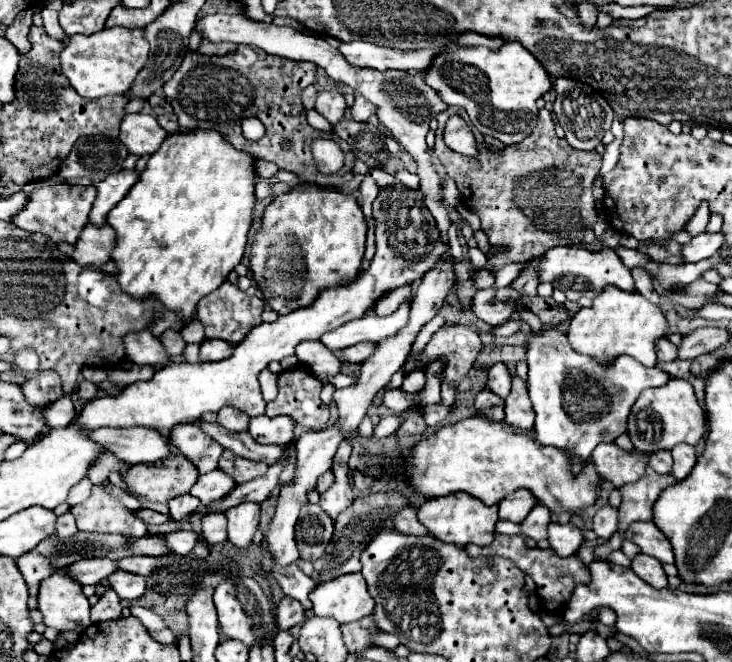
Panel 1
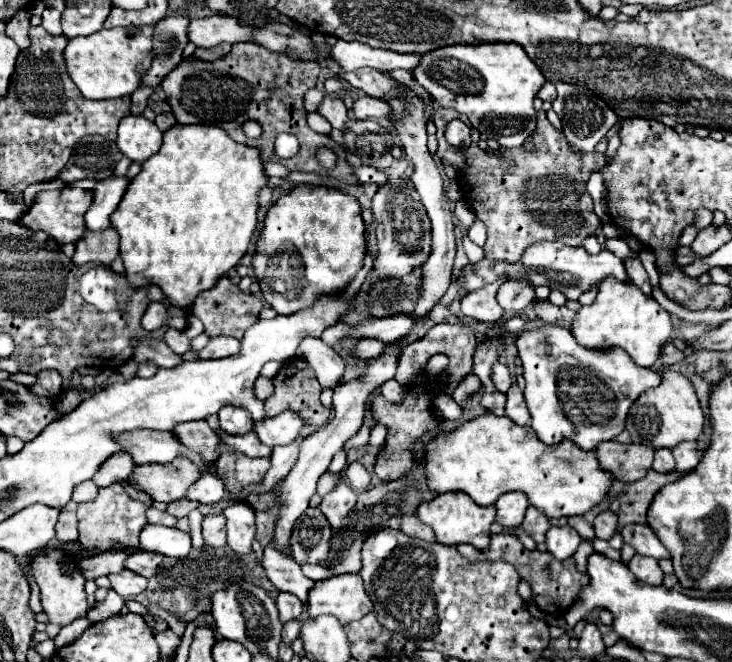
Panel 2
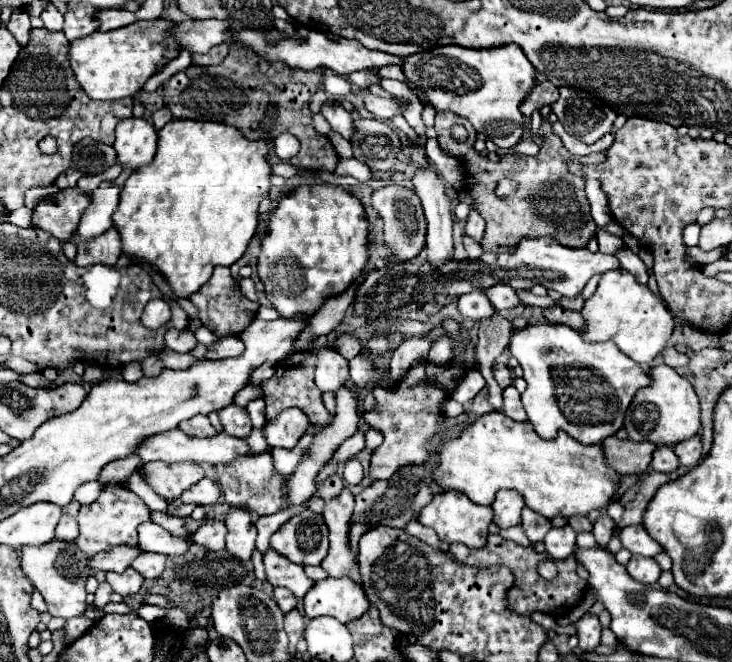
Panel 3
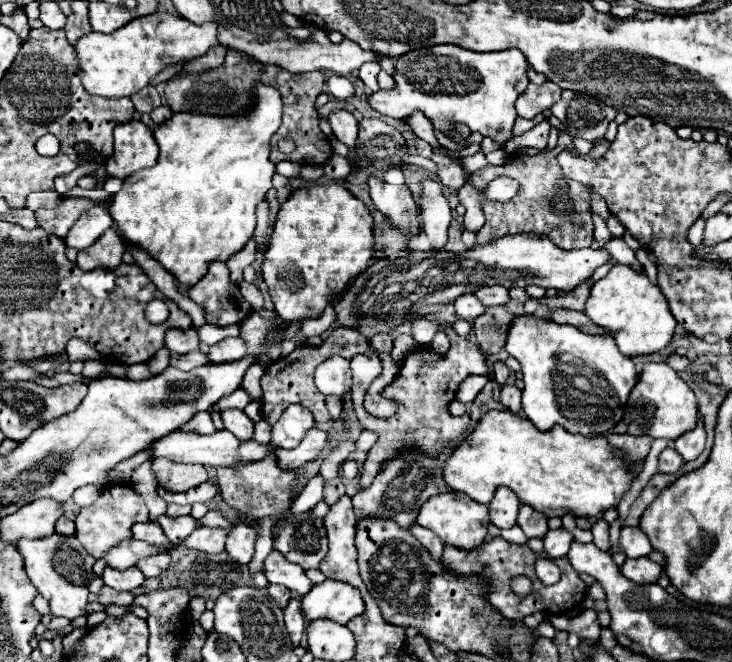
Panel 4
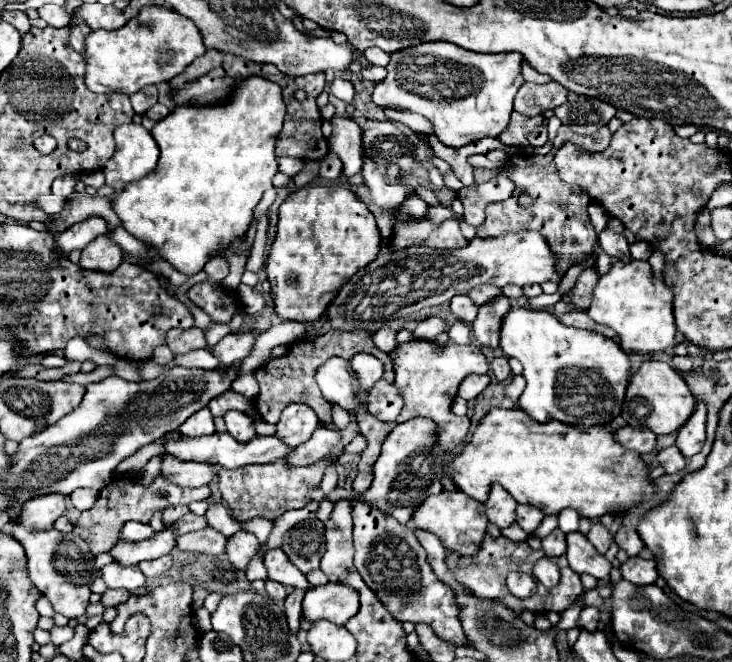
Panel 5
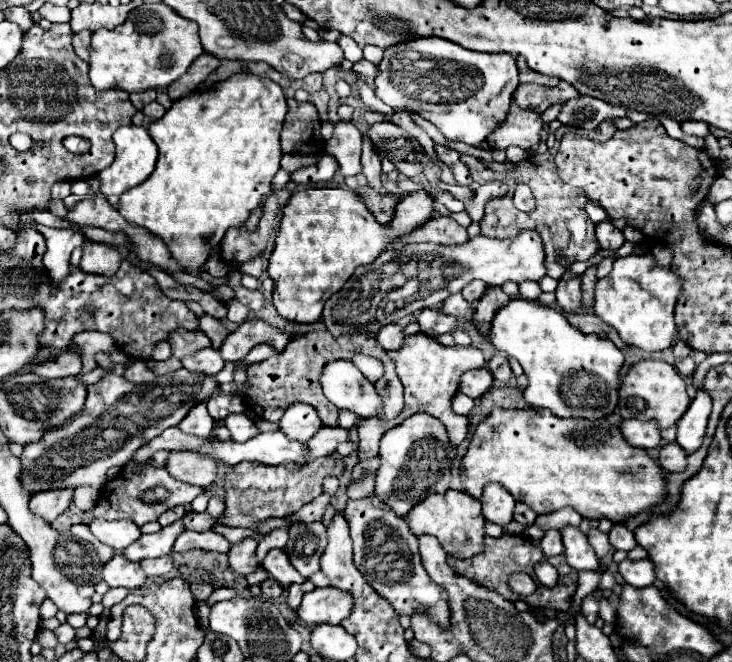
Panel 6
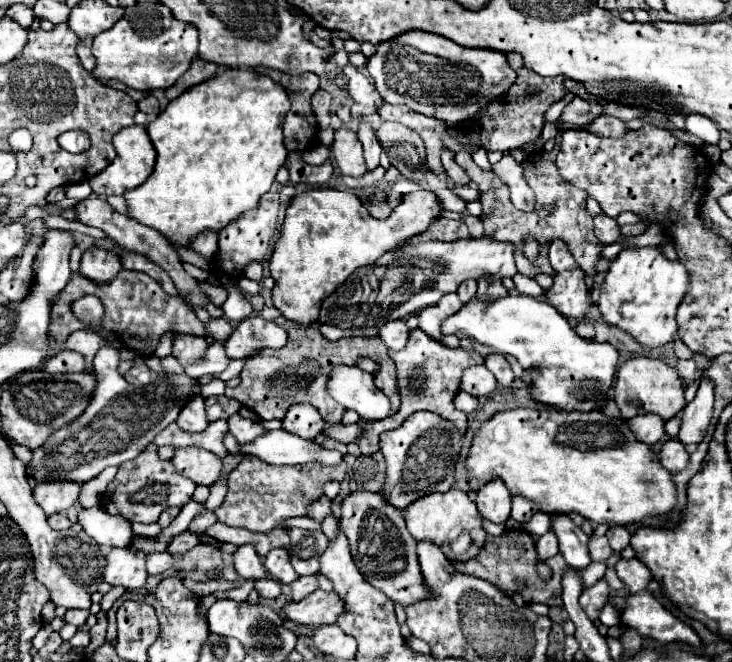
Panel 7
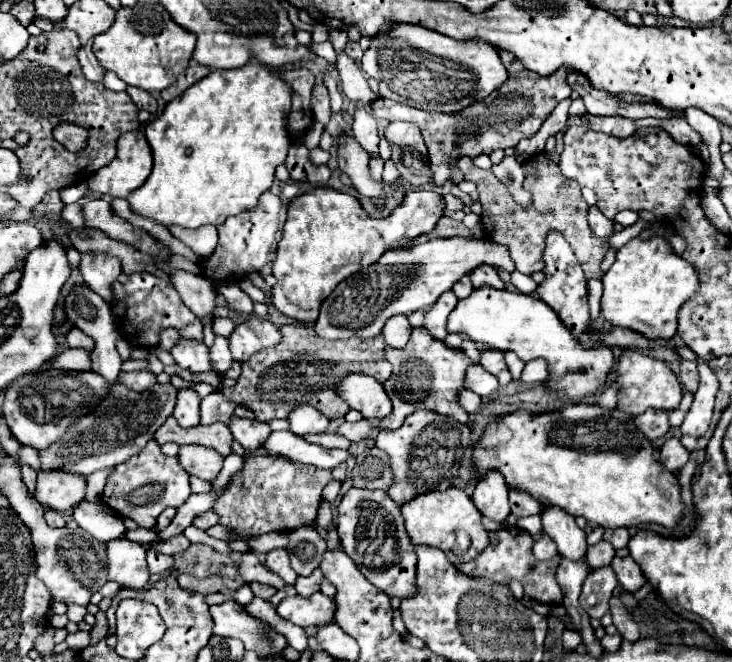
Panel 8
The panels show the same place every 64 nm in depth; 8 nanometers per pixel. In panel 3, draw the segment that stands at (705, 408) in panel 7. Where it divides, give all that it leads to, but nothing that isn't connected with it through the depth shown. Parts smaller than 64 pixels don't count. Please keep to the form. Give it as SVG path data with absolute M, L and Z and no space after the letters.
M694 436L694 438L688 438L688 440L680 442L680 444L676 444L674 452L680 458L682 466L696 466L700 456L702 456L702 440L700 440L700 436Z

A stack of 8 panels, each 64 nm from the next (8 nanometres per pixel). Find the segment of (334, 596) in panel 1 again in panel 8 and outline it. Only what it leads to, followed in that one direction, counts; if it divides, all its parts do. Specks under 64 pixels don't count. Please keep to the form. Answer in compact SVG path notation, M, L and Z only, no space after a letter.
M314 592L310 598L292 596L284 598L278 606L278 614L296 624L296 626L322 626L330 624L334 620L336 612L336 600L324 596L322 592Z

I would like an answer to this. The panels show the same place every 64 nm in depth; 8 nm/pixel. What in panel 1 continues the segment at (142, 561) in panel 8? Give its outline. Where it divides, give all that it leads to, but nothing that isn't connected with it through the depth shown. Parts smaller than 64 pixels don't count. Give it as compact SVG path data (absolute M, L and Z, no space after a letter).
M124 570L112 572L112 576L108 576L108 582L122 600L136 600L146 590L146 582L144 582L142 576L130 574L130 572L124 572Z

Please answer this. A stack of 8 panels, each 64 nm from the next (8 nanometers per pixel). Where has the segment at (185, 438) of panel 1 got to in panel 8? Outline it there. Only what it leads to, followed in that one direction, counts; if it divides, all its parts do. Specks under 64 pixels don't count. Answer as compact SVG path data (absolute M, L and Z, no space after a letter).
M182 388L178 394L178 404L174 408L174 418L182 428L200 426L200 396L190 390Z

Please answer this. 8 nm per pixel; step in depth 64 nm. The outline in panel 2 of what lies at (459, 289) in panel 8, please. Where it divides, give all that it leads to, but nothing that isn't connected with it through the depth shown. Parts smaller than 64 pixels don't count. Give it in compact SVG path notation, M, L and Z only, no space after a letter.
M508 280L498 290L498 304L506 312L522 312L530 302L536 300L536 294L530 284L520 284L520 280Z

